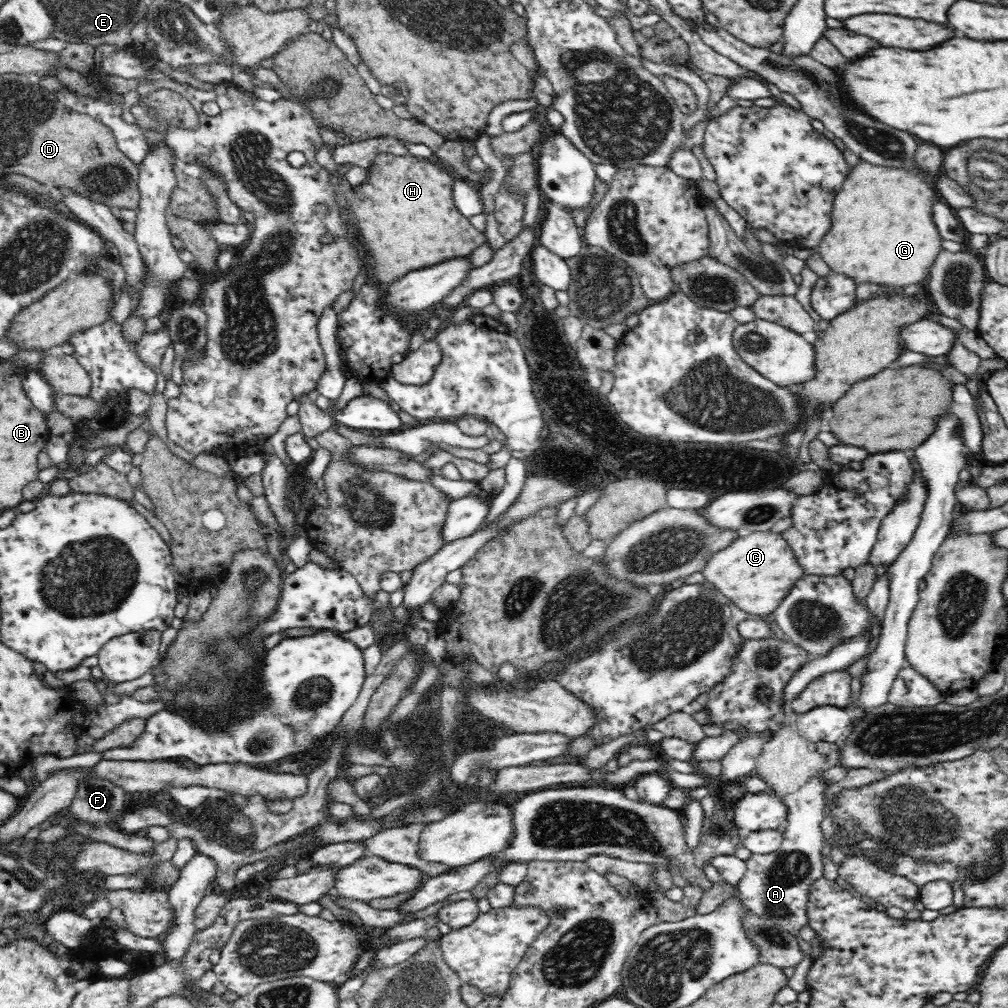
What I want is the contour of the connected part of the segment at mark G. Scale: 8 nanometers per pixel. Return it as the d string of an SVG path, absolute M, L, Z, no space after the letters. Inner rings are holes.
M920 144L916 150L918 172L907 172L900 168L883 168L860 162L843 182L840 192L833 202L830 218L832 224L828 228L822 242L816 247L821 258L830 270L850 277L854 284L862 283L892 286L892 288L906 288L911 284L926 284L929 279L927 270L934 264L941 251L942 237L932 221L932 204L941 200L936 193L930 178L942 174L943 157L946 148L934 144Z

